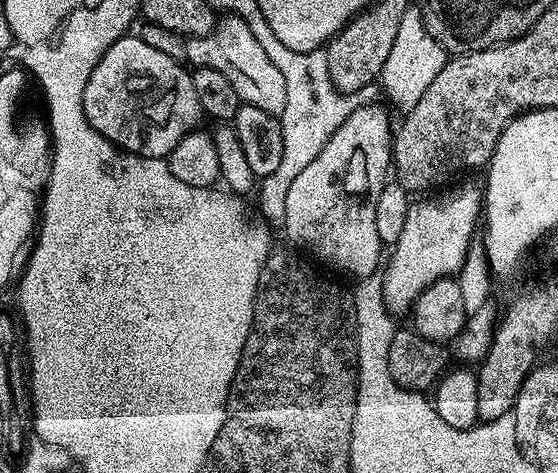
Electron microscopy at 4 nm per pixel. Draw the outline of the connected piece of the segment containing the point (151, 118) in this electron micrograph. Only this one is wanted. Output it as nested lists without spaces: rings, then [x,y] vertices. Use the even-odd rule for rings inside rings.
[[[140,36],[115,40],[115,44],[111,44],[111,48],[101,54],[83,88],[83,112],[95,132],[102,134],[114,146],[121,147],[126,154],[163,159],[168,159],[175,144],[179,144],[185,134],[198,129],[197,121],[203,118],[201,105],[195,96],[192,73],[178,59],[158,52],[151,48],[151,44],[143,44]]]

